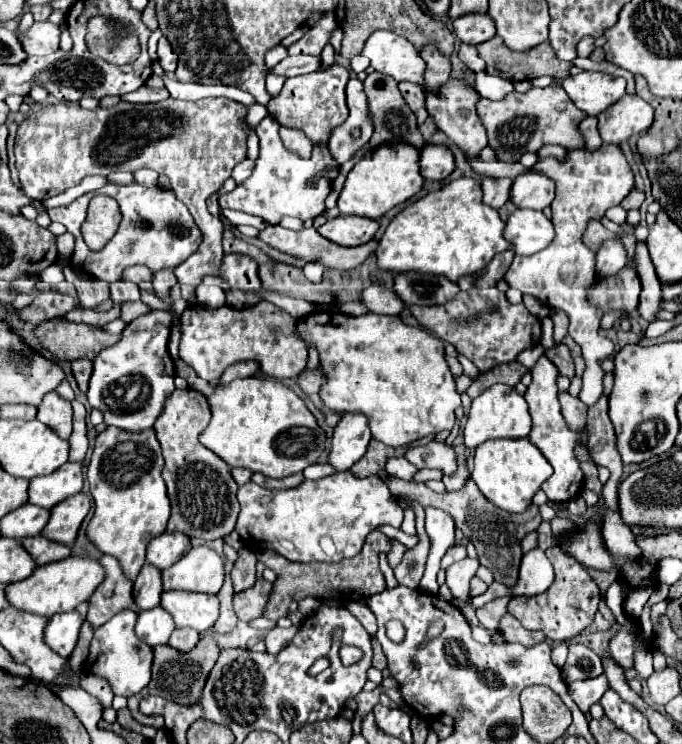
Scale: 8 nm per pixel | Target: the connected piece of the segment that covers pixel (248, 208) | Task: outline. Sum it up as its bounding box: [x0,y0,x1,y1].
[220,116,338,224]

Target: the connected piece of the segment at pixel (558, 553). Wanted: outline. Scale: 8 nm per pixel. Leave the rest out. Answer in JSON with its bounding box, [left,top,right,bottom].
[508,546,600,642]

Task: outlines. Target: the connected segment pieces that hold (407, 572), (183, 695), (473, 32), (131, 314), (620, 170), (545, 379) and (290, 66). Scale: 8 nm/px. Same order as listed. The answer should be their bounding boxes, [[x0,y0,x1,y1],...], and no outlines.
[[394,496,430,588],[128,632,220,728],[454,14,496,44],[120,300,152,324],[504,144,634,406],[524,356,588,502],[272,56,322,78]]

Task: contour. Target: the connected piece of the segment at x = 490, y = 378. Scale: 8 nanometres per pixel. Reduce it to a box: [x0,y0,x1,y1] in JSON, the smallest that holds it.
[466,362,528,398]

